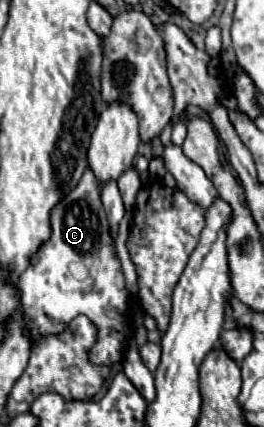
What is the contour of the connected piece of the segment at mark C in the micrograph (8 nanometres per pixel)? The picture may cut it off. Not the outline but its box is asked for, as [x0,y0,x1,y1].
[19,169,131,365]

